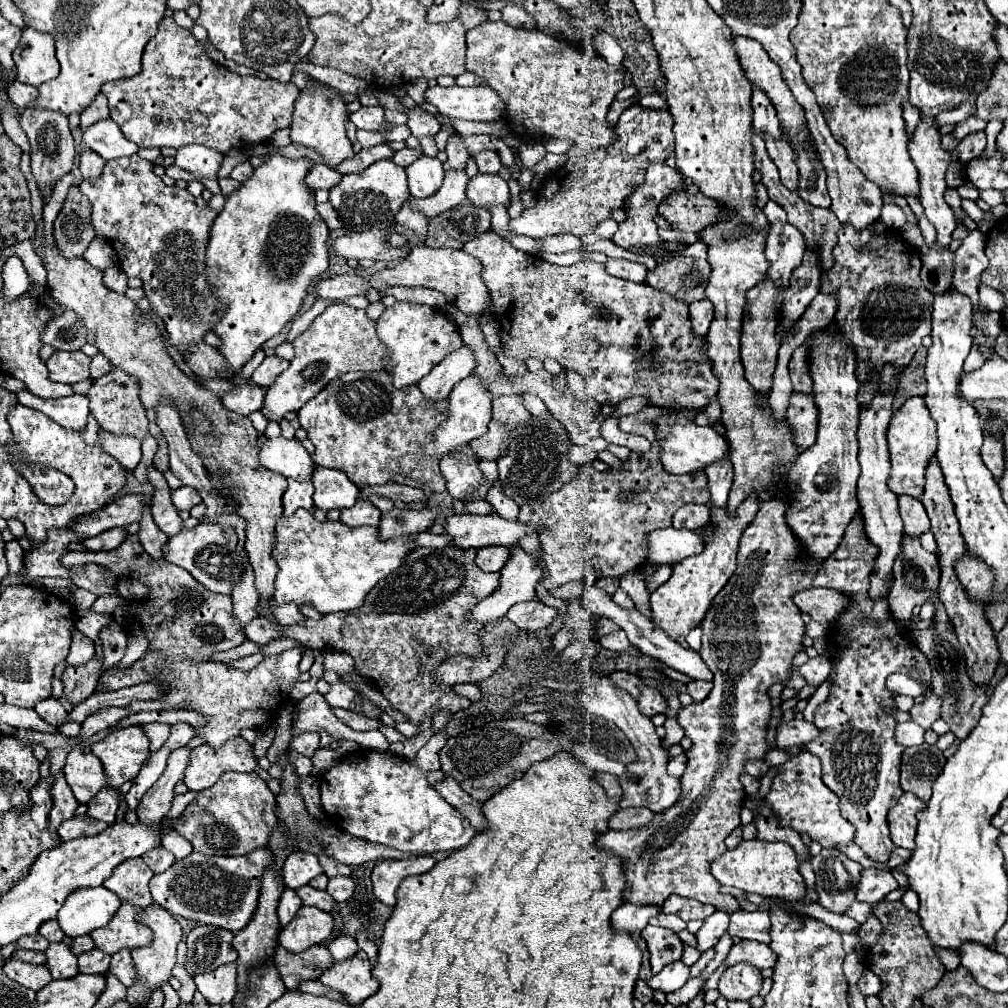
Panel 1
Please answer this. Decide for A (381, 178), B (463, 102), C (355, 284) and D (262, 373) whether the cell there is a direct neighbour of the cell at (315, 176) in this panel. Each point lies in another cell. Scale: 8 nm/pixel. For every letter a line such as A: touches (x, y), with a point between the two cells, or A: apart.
A: touches (336, 184)
B: apart
C: apart
D: apart

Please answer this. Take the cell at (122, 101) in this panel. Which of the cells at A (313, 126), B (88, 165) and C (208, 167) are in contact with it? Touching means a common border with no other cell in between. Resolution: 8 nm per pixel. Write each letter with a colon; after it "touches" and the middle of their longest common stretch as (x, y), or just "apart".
A: touches (293, 109)
B: apart
C: touches (203, 145)

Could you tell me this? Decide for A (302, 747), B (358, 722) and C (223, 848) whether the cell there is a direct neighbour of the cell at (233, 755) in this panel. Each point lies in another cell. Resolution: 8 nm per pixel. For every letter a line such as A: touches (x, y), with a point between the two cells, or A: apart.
A: apart
B: apart
C: touches (225, 772)

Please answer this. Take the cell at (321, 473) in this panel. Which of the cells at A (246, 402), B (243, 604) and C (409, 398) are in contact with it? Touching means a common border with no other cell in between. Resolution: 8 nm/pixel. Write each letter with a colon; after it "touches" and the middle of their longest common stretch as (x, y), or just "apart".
A: apart
B: apart
C: touches (342, 472)

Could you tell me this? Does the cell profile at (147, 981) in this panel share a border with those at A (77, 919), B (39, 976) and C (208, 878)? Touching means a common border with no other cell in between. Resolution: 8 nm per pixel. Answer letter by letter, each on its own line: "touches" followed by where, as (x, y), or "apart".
A: apart
B: apart
C: touches (165, 909)

